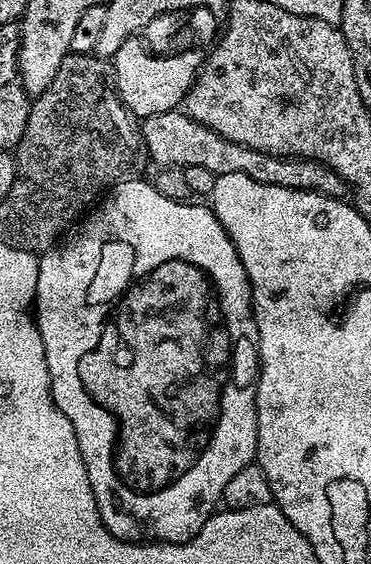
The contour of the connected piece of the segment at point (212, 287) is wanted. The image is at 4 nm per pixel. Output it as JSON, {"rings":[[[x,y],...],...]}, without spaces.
{"rings":[[[146,179],[124,181],[114,186],[109,196],[77,226],[78,234],[63,249],[46,250],[38,263],[36,324],[46,352],[50,393],[56,407],[74,428],[102,526],[123,541],[138,543],[141,537],[155,537],[158,543],[190,540],[200,532],[209,517],[215,516],[214,504],[217,506],[221,502],[228,479],[232,479],[236,471],[244,471],[244,467],[251,465],[258,451],[258,404],[254,401],[254,394],[260,362],[250,280],[226,229],[213,212],[202,205],[205,204],[164,199],[164,195],[160,195],[160,191],[156,191]]]}

